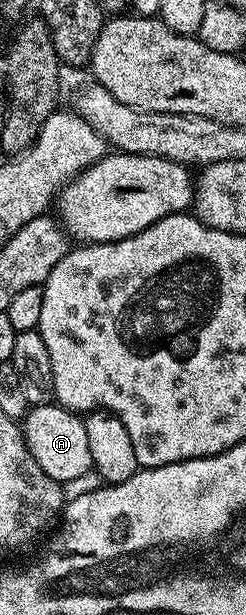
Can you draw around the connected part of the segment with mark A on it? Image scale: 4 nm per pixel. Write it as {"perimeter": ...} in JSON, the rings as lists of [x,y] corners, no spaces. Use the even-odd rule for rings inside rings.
{"perimeter":[[[57,402],[35,404],[27,411],[24,417],[24,437],[32,458],[36,458],[36,462],[40,462],[44,474],[48,474],[53,480],[65,482],[72,478],[80,478],[80,474],[88,474],[94,467],[92,453],[88,450],[88,430],[85,419],[81,415],[71,412],[69,408],[63,408]]]}

